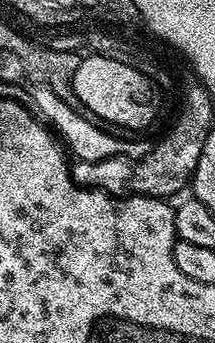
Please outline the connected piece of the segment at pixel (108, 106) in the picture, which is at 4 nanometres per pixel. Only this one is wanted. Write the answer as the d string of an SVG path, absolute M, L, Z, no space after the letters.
M98 55L82 56L73 76L73 90L87 111L95 111L95 115L107 123L119 123L119 127L134 131L145 131L141 129L147 128L157 117L157 89L153 83L154 78L143 71Z

